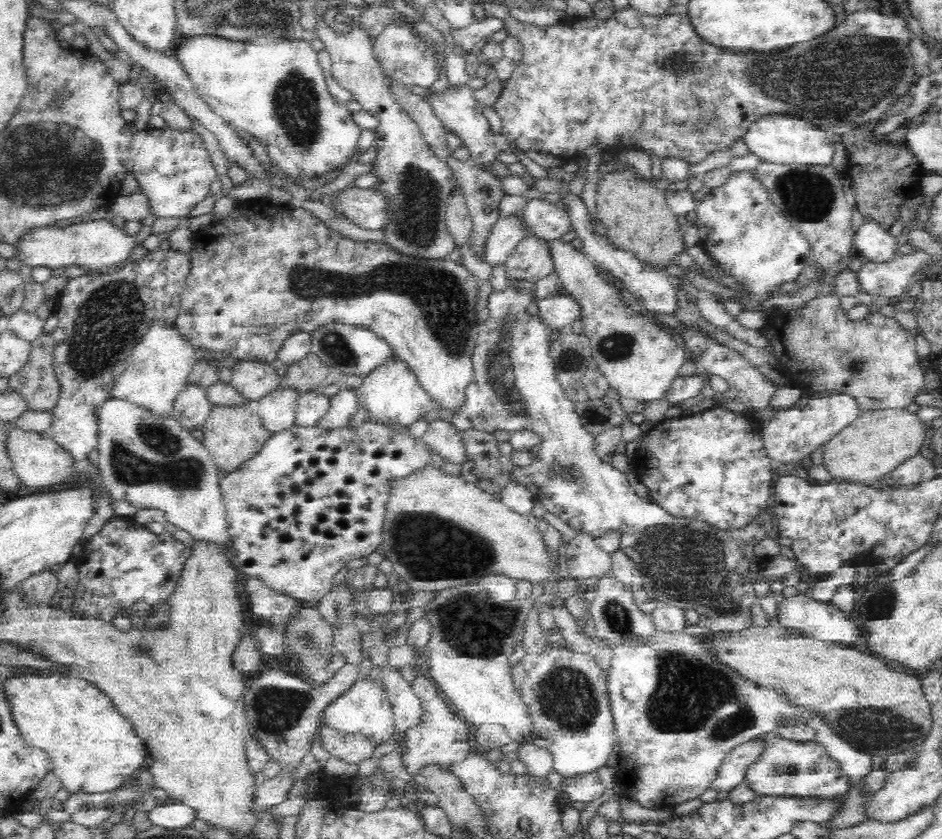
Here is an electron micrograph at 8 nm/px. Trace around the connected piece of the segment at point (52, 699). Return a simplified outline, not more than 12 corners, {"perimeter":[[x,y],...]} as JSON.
{"perimeter":[[6,683],[22,738],[70,794],[113,793],[148,757],[94,685]]}

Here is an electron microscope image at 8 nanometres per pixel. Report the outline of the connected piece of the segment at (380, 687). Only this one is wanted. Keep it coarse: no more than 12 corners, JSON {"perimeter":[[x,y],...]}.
{"perimeter":[[357,678],[324,720],[376,746],[396,736],[386,685]]}

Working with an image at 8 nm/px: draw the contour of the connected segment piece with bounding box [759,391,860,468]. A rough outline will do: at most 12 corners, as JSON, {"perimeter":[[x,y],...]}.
{"perimeter":[[815,391],[759,422],[776,466],[795,466],[856,420],[847,395]]}

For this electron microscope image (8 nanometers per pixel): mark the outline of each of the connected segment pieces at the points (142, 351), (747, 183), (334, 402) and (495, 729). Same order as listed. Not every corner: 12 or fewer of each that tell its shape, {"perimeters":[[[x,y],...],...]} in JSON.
{"perimeters":[[[152,326],[111,397],[173,418],[198,361],[175,328]],[[751,171],[698,203],[698,244],[762,312],[812,259]],[[341,385],[318,425],[346,426],[359,410],[355,390]],[[498,724],[469,725],[468,740],[480,758],[511,742]]]}

